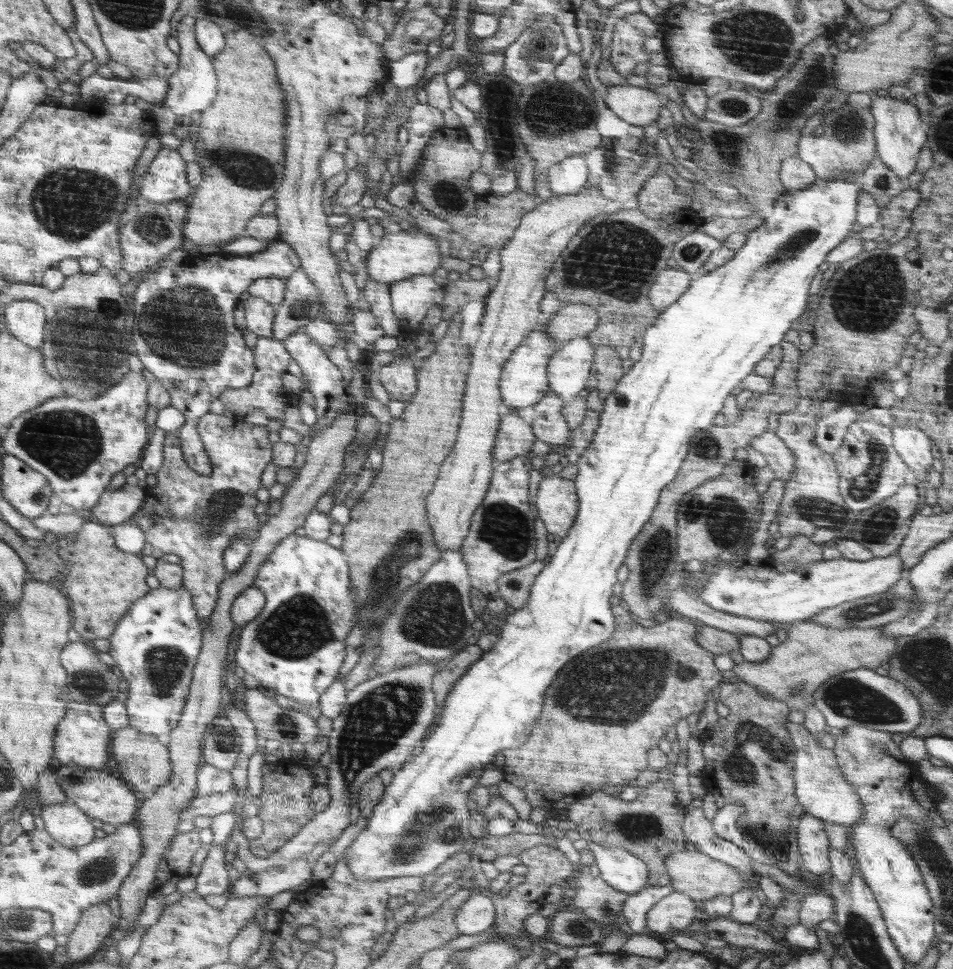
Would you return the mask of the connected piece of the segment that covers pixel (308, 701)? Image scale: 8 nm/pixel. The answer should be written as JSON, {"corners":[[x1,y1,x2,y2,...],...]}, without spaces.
{"corners":[[292,533,286,537,258,569,252,585,265,594,265,609,260,616,243,626,238,649,234,652,234,666,241,666,246,673,254,676,259,686,289,697,294,706,306,709,318,705,321,694,336,681,336,676,339,676,338,670,346,658,344,640,350,628,358,622,354,600,348,590,350,579,346,554,341,548,306,535]]}

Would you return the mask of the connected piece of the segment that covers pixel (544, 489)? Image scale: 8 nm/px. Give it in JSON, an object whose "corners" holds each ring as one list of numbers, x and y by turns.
{"corners":[[559,475,542,478,535,498,536,512,544,522,549,536,569,536,579,512,579,496,574,482]]}

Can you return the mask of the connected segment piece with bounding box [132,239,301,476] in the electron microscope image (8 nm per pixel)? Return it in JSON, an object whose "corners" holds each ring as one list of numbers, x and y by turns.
{"corners":[[275,240,268,245,266,250,262,252,257,252,252,255,214,255,218,256,216,260,204,260,204,258,198,258,198,263,193,264,192,266,178,265,176,267,164,267,152,272,147,279,139,286,137,295,135,296,135,314,133,316,133,327,132,333,134,334,134,342,137,349,137,355,141,358,145,369,150,371,154,376,157,377,162,382,162,385,165,388,168,388,173,397,173,406,176,406,178,410,184,412,187,416,187,423,184,427,181,428,180,440,182,440,182,450,184,450,183,458,186,459,186,462,189,462,189,465,196,470,198,474,204,474,204,476,210,476,214,472,214,464,212,457,207,453,206,443,202,440,201,434,199,433,199,424,202,420,202,417,205,414,210,413,210,406,212,402,218,400,226,390,229,389,240,389,250,386,252,382,252,374,257,369,257,359,254,358,253,350,244,344,244,338,240,334,240,330,234,326,234,308,238,304,238,298,242,296,242,292,246,292,248,284,253,284,255,280,278,277,287,279,292,273,296,272,301,266,301,260,297,252,287,243,282,240]]}

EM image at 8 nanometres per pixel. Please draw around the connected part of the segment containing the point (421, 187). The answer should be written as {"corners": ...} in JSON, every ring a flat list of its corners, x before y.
{"corners":[[444,126,427,142,418,167,408,179,414,184,415,199,422,208,442,218,445,216,473,217,476,193,468,188,468,180,481,168,482,160,484,160,482,152,469,141,464,127]]}

